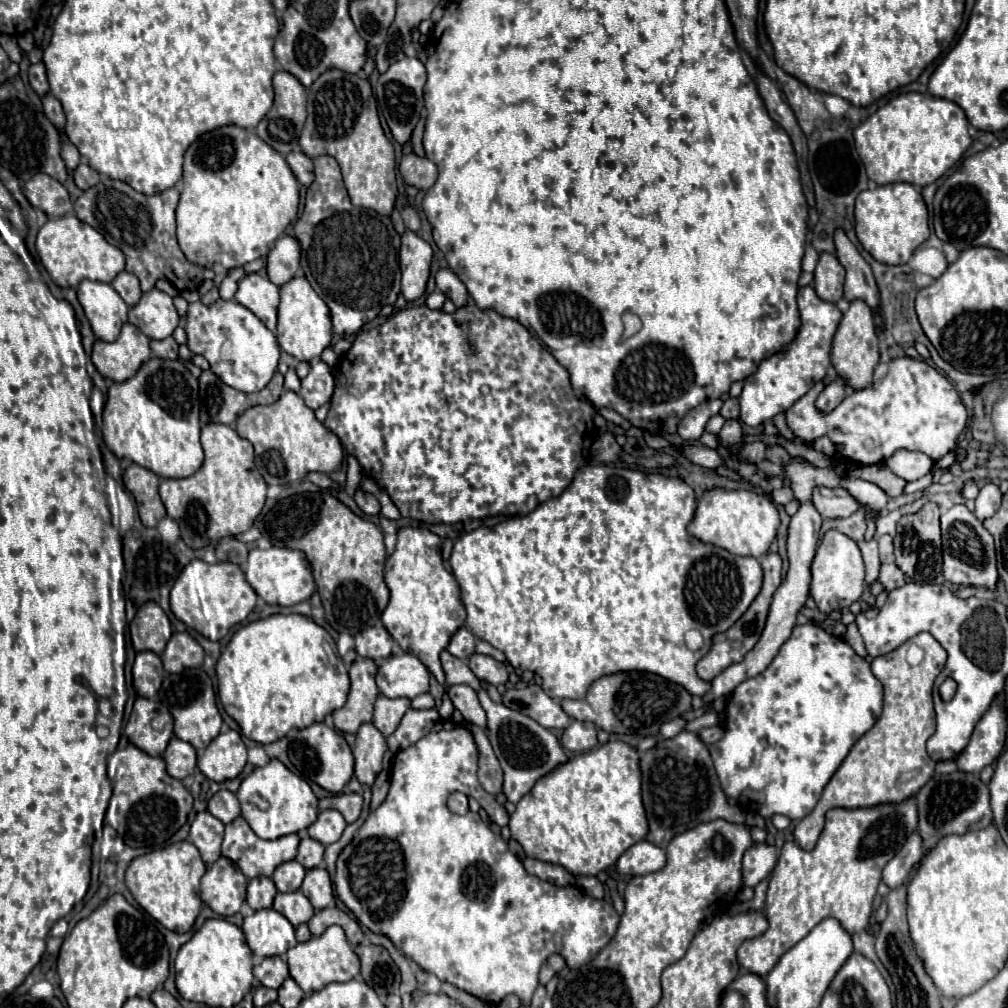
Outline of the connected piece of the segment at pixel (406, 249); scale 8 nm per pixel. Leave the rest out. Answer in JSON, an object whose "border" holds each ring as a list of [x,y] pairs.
{"border":[[[404,231],[400,247],[400,271],[402,271],[402,295],[406,301],[416,301],[424,295],[426,281],[430,277],[432,247],[414,231]]]}

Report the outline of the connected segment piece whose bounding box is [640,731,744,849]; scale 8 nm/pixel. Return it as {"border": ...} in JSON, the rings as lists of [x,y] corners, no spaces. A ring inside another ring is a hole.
{"border":[[[682,731],[672,739],[660,741],[654,749],[642,753],[642,799],[650,823],[650,835],[646,841],[666,849],[672,837],[696,827],[698,823],[712,819],[726,819],[732,823],[744,823],[744,813],[738,807],[730,807],[726,795],[716,779],[716,771],[708,753],[708,747],[694,733]]]}

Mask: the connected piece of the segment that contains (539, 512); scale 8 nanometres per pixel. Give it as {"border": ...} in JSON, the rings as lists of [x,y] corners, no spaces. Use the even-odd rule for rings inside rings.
{"border":[[[586,465],[580,471],[576,471],[572,483],[566,487],[566,491],[556,497],[542,503],[538,509],[534,509],[530,515],[514,517],[508,521],[502,521],[494,527],[478,527],[470,533],[464,533],[452,547],[452,555],[448,559],[452,575],[458,581],[460,587],[460,599],[466,609],[466,625],[468,629],[494,645],[496,649],[504,651],[510,665],[514,669],[530,669],[542,677],[542,689],[552,695],[552,699],[584,699],[588,687],[592,681],[620,671],[648,671],[658,673],[664,679],[672,679],[674,683],[680,683],[690,695],[704,695],[710,689],[710,683],[702,681],[696,675],[696,663],[700,657],[710,649],[712,637],[716,633],[722,633],[736,623],[736,619],[742,617],[742,613],[750,607],[750,603],[756,599],[762,587],[762,567],[758,559],[754,557],[738,557],[728,553],[726,549],[714,547],[710,543],[702,543],[696,537],[690,537],[686,527],[692,521],[692,513],[696,509],[696,497],[688,483],[684,483],[678,477],[664,477],[660,473],[642,473],[634,469],[618,469],[610,465]],[[690,629],[698,629],[706,641],[706,645],[700,651],[690,651],[684,643],[684,633]]]}

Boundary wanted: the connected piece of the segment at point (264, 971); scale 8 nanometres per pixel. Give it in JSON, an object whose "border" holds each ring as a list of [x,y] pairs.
{"border":[[[266,957],[254,967],[254,977],[270,989],[278,989],[288,975],[288,965],[282,957]]]}

